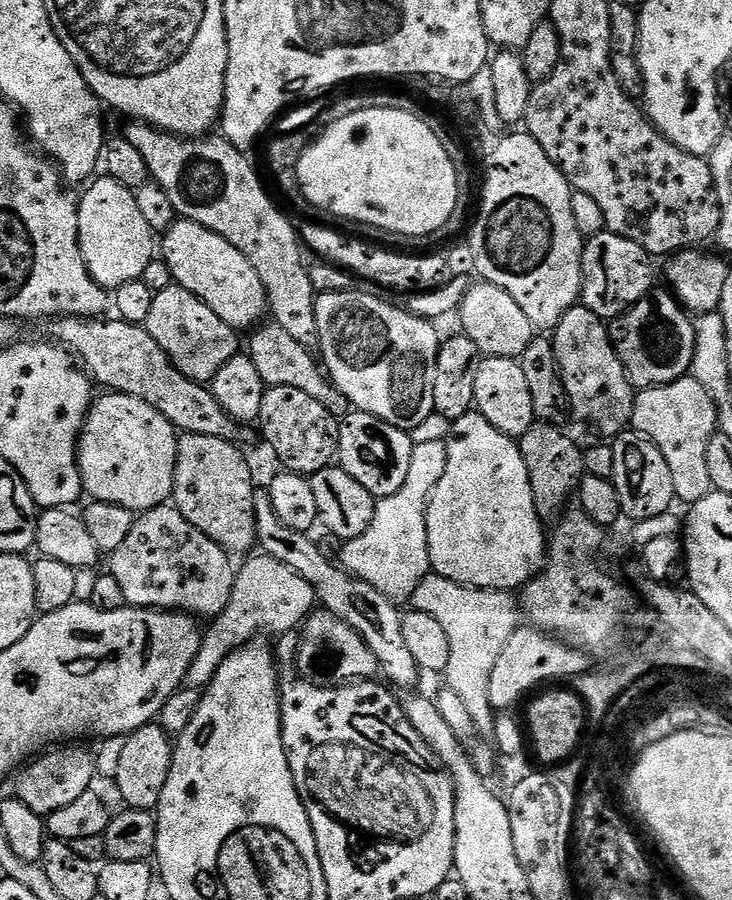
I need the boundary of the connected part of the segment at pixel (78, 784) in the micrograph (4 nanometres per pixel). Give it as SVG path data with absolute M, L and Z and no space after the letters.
M60 746L37 755L15 777L17 780L14 796L15 799L26 802L26 806L30 806L34 814L47 818L50 814L54 814L54 810L62 810L62 806L75 802L81 794L89 792L93 787L92 779L95 776L96 760L84 746Z

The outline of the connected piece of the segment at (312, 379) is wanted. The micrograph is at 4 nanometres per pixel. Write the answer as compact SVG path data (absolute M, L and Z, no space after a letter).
M268 322L257 327L251 336L252 341L249 342L246 352L251 356L254 366L258 366L258 374L267 387L294 386L294 390L303 390L310 394L310 398L318 398L318 402L325 404L330 414L337 418L342 418L350 411L348 399L336 389L336 385L326 375L321 361L317 357L315 360L312 357L315 355L306 346L302 346L302 342L297 342L291 334L286 334L282 326Z

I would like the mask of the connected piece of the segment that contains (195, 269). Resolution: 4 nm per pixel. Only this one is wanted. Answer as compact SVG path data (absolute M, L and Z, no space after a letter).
M180 218L163 233L162 239L162 258L170 266L173 281L206 302L206 306L210 306L210 310L214 310L222 322L237 330L252 330L265 319L268 295L262 278L258 278L254 266L250 266L248 259L230 246L226 238L206 230L206 226L198 226L198 222Z

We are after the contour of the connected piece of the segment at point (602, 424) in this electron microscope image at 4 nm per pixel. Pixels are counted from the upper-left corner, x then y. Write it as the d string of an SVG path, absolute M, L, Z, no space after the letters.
M577 306L564 315L562 322L558 322L551 342L556 347L558 366L575 419L577 416L593 424L604 435L601 437L619 436L632 423L636 392L616 352L616 345L612 343L609 325L589 308Z

